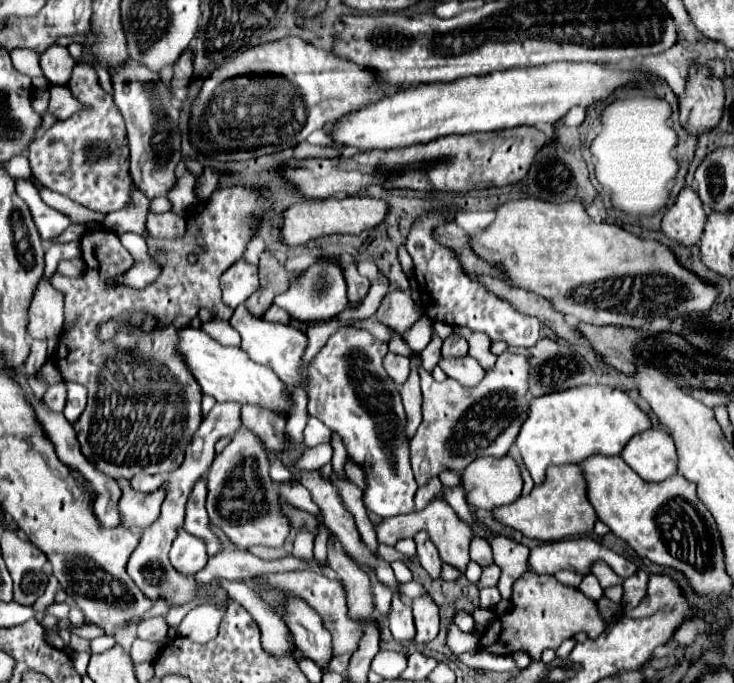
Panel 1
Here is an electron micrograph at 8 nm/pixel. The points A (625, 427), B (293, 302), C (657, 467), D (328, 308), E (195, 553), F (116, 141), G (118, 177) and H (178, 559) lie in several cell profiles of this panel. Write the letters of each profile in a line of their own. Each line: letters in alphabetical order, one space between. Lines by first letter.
A
B D
C
E H
F G

